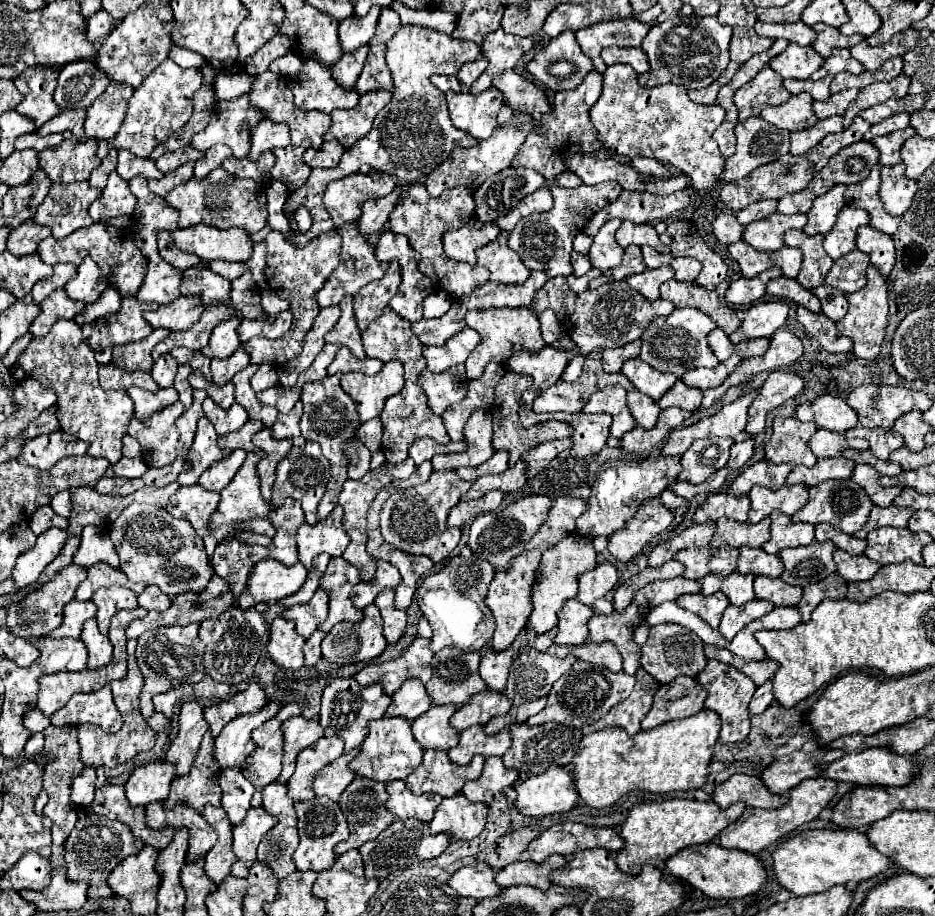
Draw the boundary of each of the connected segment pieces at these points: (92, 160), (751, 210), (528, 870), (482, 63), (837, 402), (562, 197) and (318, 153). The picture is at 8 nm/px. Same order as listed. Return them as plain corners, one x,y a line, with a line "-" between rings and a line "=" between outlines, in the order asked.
69,132
63,136
59,146
39,152
39,166
49,174
51,182
83,182
101,164
95,154
97,140
77,140
=
759,200
759,202
753,202
753,204
749,204
747,208
739,210
739,212
737,212
737,220
739,220
743,226
747,226
749,222
767,218
767,216
773,214
775,210
777,210
777,202
775,202
775,200
=
525,860
525,862
513,862
513,864
505,866
503,870
499,870
495,876
495,882
503,888
509,888
515,884
527,884
527,886
533,886
533,888
539,888
541,892
545,892
551,886
547,882
549,874
551,874
551,868
=
479,56
477,60
473,60
473,62
465,62
461,68
459,68
459,72
457,72
457,78
465,84
465,86
471,86
481,74
483,74
483,70
487,68
487,58
485,56
=
823,394
797,408
797,420
815,422
819,428
845,432
857,426
857,412
841,398
833,394
=
601,182
595,186
581,184
577,188
553,186
551,192
555,196
555,206
549,212
529,214
527,218
519,220
507,240
507,246
519,254
519,258
523,260
523,264
529,270
543,270
549,278
571,274
569,256
571,256
573,238
583,230
583,226
589,222
589,218
597,210
605,208
607,204
611,204
619,198
621,186
617,182
=
329,140
329,142
323,142
323,146
319,150
313,150
309,148
305,152
305,162
311,166
311,168
333,168
339,164
339,158
341,154
345,152
345,148
341,146
341,142
335,142
335,140

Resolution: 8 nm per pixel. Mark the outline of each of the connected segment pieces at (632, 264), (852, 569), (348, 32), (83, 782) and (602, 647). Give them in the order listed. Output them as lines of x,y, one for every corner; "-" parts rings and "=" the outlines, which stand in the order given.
627,246
621,264
615,266
615,268
611,268
611,270
607,270
607,272
603,272
599,278
595,278
595,280
589,284
589,288
593,290
593,288
601,286
603,282
611,282
611,280
625,280
627,276
639,274
639,272
643,272
645,268
647,268
647,266
645,266
645,262
643,262
643,258
641,258
641,248
639,248
639,246
=
839,548
833,552
833,560
837,564
837,572
847,582
871,580
877,574
877,570
879,570
879,564
867,560
863,554
861,556
851,556
851,554
847,554
847,552
839,550
=
371,6
367,16
363,16
363,18
349,16
339,22
339,40
341,40
341,46
345,52
353,52
373,38
379,10
381,10
379,6
=
85,768
71,786
71,800
77,806
89,806
95,796
95,768
=
585,642
581,646
555,646
555,654
559,658
573,654
579,660
605,666
611,672
621,672
621,666
623,666
623,658
621,658
619,650
615,648
615,644
611,644
611,642
601,642
601,644

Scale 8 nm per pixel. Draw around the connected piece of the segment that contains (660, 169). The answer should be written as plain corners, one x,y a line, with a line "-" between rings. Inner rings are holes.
633,158
631,160
633,168
637,168
641,174
645,176
655,176
655,178
661,178
663,172
669,172
661,162
655,162
651,158

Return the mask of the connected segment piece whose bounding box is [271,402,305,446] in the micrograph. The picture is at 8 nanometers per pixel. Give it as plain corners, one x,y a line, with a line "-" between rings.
299,402
289,414
279,414
277,422
271,428
271,434
275,440
285,440
289,438
293,442
293,446
303,446
305,438
299,434
299,418
301,418
301,410
303,404

